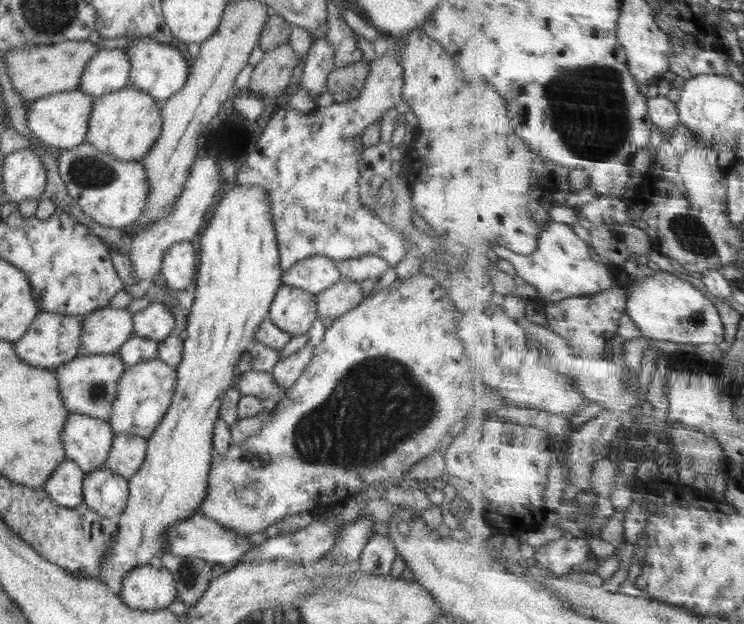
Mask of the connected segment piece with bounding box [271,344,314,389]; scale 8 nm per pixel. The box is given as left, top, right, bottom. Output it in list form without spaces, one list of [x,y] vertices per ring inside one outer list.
[[[308,344],[305,348],[298,350],[295,354],[292,354],[285,359],[280,358],[271,371],[274,381],[284,389],[289,389],[294,386],[300,374],[308,368],[313,353],[314,348]]]

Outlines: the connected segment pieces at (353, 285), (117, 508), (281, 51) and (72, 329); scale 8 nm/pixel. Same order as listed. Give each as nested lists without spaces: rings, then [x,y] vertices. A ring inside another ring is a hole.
[[[347,279],[340,280],[315,295],[318,317],[334,320],[358,306],[365,297],[360,283]]]
[[[106,468],[94,469],[83,478],[83,503],[100,516],[115,522],[126,508],[128,481]]]
[[[288,42],[280,45],[278,48],[265,52],[262,60],[256,63],[247,88],[253,94],[273,100],[276,94],[284,92],[288,84],[292,83],[291,76],[293,75],[293,70],[297,62],[296,53]]]
[[[38,312],[26,336],[14,341],[14,351],[28,365],[39,368],[56,368],[80,356],[82,352],[82,326],[88,315],[65,316],[54,312]]]

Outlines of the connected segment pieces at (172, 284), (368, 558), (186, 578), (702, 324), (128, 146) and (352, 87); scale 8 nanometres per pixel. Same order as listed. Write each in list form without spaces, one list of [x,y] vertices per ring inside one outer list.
[[[182,241],[180,243],[174,243],[167,250],[162,259],[161,275],[165,278],[164,284],[170,289],[176,289],[183,291],[188,288],[194,280],[196,269],[196,250],[190,241]]]
[[[374,534],[364,545],[356,563],[360,565],[361,572],[364,574],[388,575],[396,560],[396,555],[395,546],[388,537]]]
[[[164,552],[160,556],[161,566],[168,569],[174,577],[175,588],[178,590],[177,598],[186,604],[196,604],[198,599],[205,593],[210,586],[212,578],[212,563],[208,563],[201,558],[192,556],[172,556],[170,553]]]
[[[658,271],[654,275],[640,275],[639,283],[630,286],[627,314],[634,320],[643,337],[656,341],[670,341],[690,345],[726,342],[726,328],[720,310],[694,284],[678,278],[675,273]]]
[[[130,86],[95,97],[93,101],[94,110],[88,119],[86,142],[116,160],[138,161],[149,152],[162,132],[162,103]]]
[[[361,60],[348,66],[334,68],[328,75],[325,92],[348,92],[355,95],[365,83],[369,70],[369,64]]]

